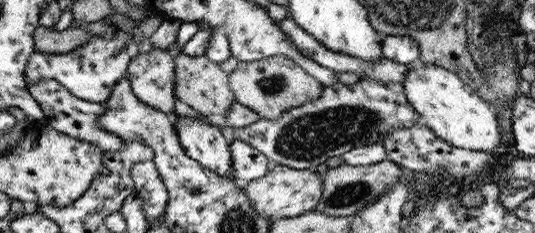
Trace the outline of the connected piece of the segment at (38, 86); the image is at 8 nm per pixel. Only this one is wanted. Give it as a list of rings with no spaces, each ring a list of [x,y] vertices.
[[[24,77],[24,80],[27,92],[33,96],[33,100],[36,100],[42,112],[43,122],[50,128],[71,138],[91,142],[102,152],[116,152],[124,148],[124,142],[120,138],[116,138],[112,133],[104,132],[97,127],[96,119],[104,114],[104,103],[95,104],[95,102],[79,100],[53,79],[39,80],[35,83],[31,83],[27,77]]]

